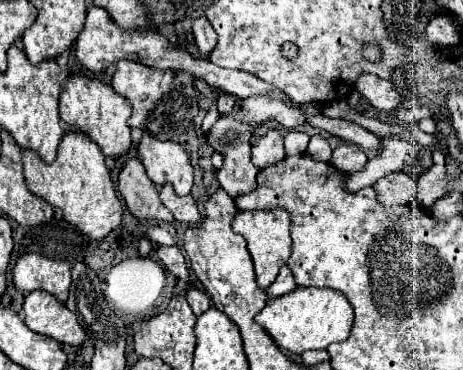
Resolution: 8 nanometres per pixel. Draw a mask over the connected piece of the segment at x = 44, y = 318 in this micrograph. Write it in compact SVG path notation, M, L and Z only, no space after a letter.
M35 290L25 298L23 320L33 332L45 334L61 344L67 342L71 346L81 346L87 338L77 316L43 290Z

